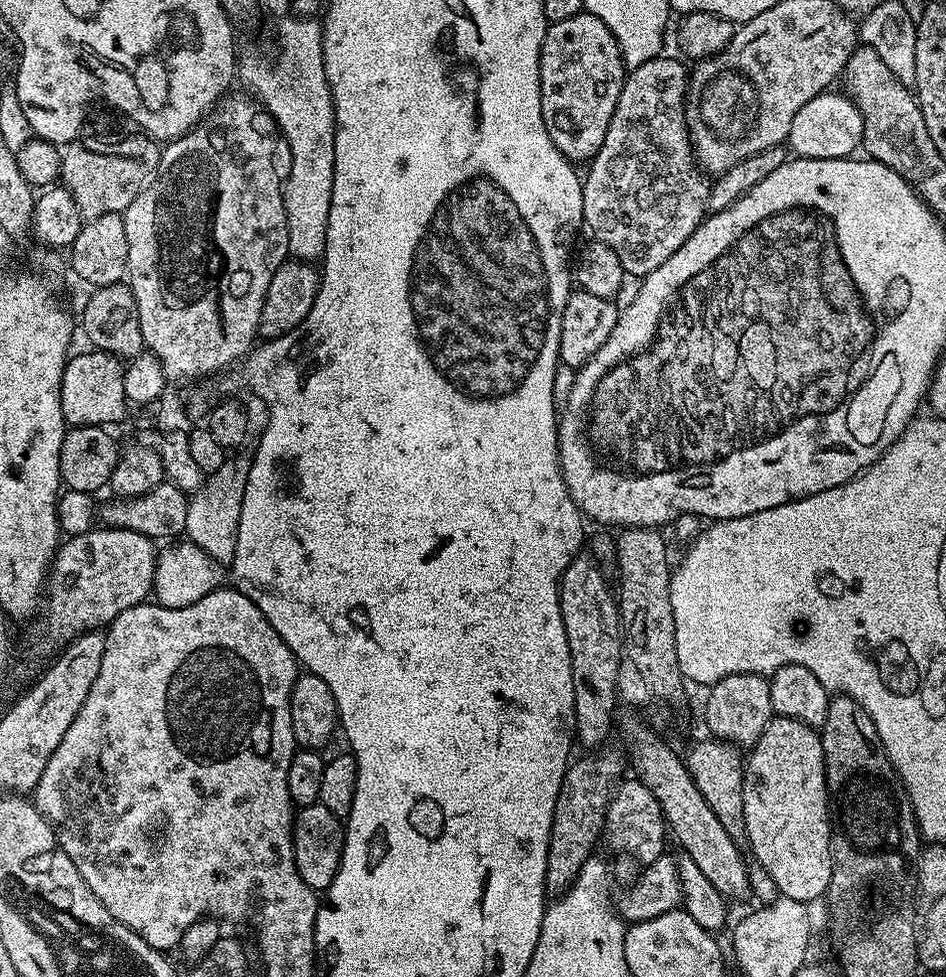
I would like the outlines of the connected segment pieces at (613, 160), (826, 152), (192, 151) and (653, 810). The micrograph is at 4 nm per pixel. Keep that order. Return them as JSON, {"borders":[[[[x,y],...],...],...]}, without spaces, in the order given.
{"borders":[[[[667,54],[631,69],[625,75],[622,94],[618,94],[618,106],[614,106],[614,118],[610,118],[606,138],[587,165],[588,173],[585,171],[582,176],[584,224],[595,239],[618,254],[618,262],[622,262],[629,277],[643,278],[658,270],[658,266],[694,234],[708,210],[710,180],[694,159],[688,128],[684,125],[684,97],[688,94],[689,75],[687,67],[684,69]]],[[[829,90],[810,98],[798,114],[794,114],[794,122],[790,122],[790,134],[786,141],[793,157],[805,160],[843,160],[851,157],[855,148],[861,147],[864,138],[864,119],[858,106],[846,94]]],[[[228,94],[220,103],[193,126],[185,136],[177,140],[167,141],[163,145],[160,161],[156,163],[156,171],[138,198],[130,202],[130,206],[122,214],[126,226],[126,246],[128,247],[128,274],[126,283],[134,294],[134,302],[138,306],[138,322],[142,326],[142,338],[145,349],[162,366],[165,377],[172,380],[200,380],[211,372],[220,372],[232,363],[243,361],[252,351],[254,341],[260,331],[262,318],[262,302],[266,298],[266,290],[270,290],[270,282],[285,260],[289,259],[288,227],[286,226],[286,210],[284,209],[284,185],[282,172],[276,169],[276,147],[281,147],[282,140],[278,135],[276,121],[267,108],[251,95],[232,96]]],[[[638,778],[621,779],[616,785],[612,800],[604,815],[603,843],[608,843],[616,852],[624,856],[633,856],[640,866],[653,864],[659,856],[665,855],[664,839],[669,839],[668,825],[658,806],[658,798],[650,794],[648,787]]]]}

